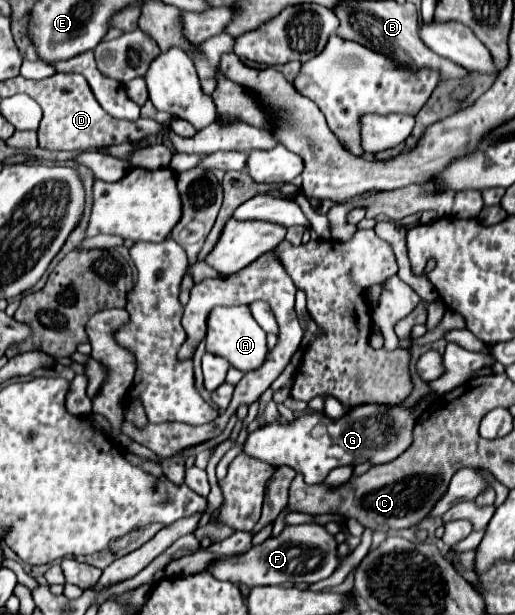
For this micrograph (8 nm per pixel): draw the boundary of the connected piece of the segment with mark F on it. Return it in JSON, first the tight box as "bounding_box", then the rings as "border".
{"bounding_box":[208,525,338,587],"border":[[[288,525],[278,537],[266,539],[262,545],[252,547],[238,557],[220,557],[208,571],[222,581],[244,583],[248,587],[256,585],[282,585],[282,583],[316,583],[326,579],[338,567],[336,539],[322,525]]]}

